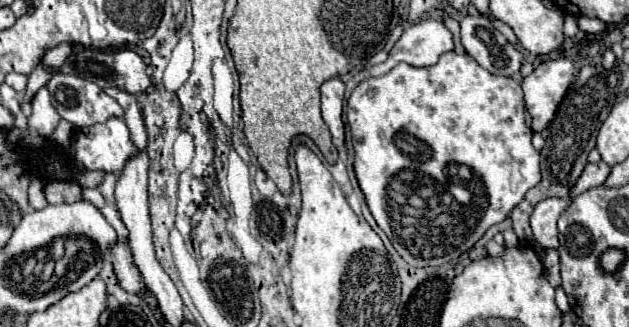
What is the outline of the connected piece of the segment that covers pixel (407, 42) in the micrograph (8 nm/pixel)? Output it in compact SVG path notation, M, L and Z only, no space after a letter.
M422 19L414 25L406 25L400 39L388 53L388 59L370 69L372 77L388 73L398 63L408 63L414 67L430 67L438 61L442 53L454 49L452 33L444 27L442 21Z

